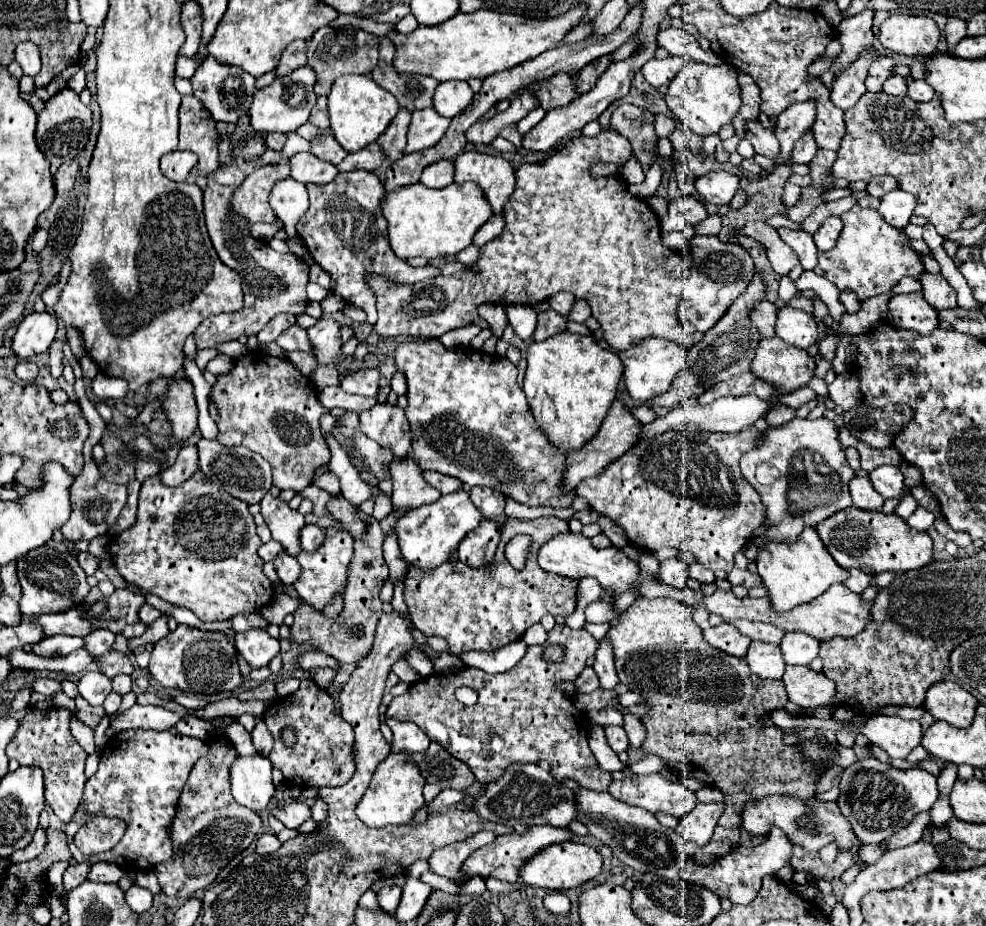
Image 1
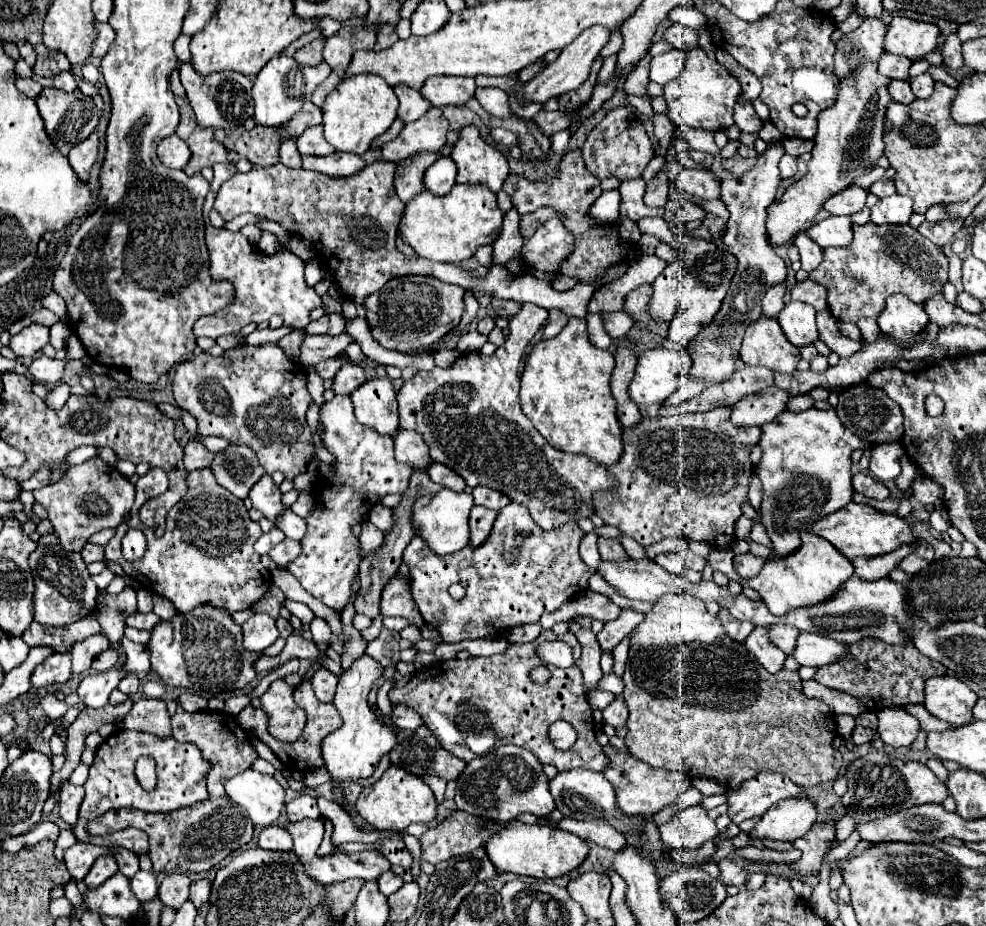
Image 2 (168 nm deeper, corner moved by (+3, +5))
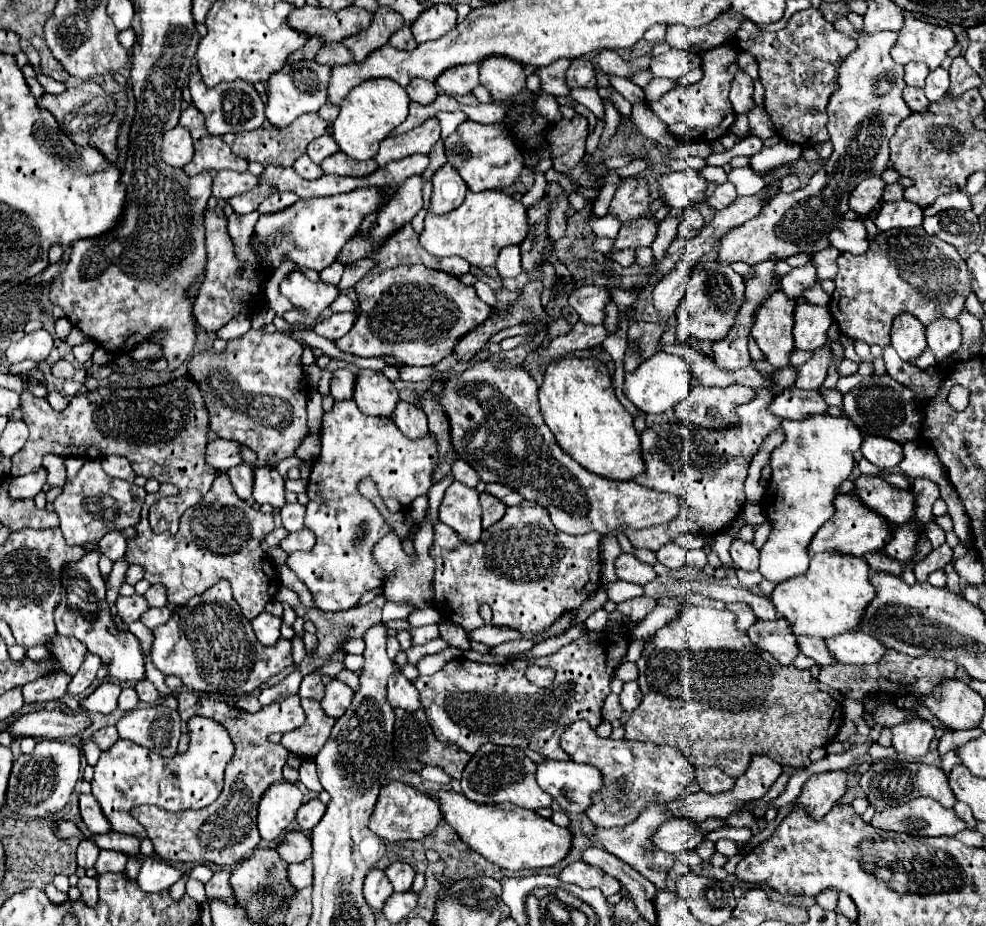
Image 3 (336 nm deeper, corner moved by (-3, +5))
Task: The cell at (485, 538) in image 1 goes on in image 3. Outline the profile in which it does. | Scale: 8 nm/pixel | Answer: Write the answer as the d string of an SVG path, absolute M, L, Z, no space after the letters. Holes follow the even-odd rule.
M486 492L480 494L480 506L482 506L482 528L484 530L490 528L492 524L496 524L506 512L506 506Z

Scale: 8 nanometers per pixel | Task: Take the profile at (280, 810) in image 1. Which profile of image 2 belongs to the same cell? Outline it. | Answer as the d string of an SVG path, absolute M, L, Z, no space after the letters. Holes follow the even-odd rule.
M298 796L286 804L286 814L290 822L300 822L304 818L318 818L316 798L312 796Z

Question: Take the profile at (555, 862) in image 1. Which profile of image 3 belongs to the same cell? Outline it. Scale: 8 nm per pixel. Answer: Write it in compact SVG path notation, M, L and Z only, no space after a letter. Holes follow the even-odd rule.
M440 790L434 798L440 802L446 822L454 828L462 842L504 870L518 872L550 868L562 862L572 848L572 832L568 828L560 828L532 810L522 810L508 802L502 806L478 806L452 790Z

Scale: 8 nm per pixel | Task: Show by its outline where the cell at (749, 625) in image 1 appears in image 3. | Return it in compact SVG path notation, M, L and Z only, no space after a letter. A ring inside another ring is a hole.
M796 636L800 654L806 654L808 658L812 658L818 666L824 664L832 664L834 658L830 658L830 652L826 650L826 644L822 638L814 638L814 636Z

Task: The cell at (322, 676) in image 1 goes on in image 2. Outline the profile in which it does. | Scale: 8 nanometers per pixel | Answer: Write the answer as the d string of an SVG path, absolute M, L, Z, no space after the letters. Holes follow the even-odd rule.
M322 668L314 674L312 688L314 688L320 702L332 702L334 694L336 694L336 682L338 682L338 678L326 668Z

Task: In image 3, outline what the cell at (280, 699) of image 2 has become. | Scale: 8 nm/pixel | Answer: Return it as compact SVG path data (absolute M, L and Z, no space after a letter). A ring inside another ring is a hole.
M180 692L178 696L178 712L181 718L181 737L177 752L186 752L189 745L188 720L192 716L212 718L222 722L234 742L234 756L230 758L224 772L224 790L216 802L202 810L186 810L186 812L164 812L156 806L136 806L130 814L146 828L148 838L154 844L156 856L166 862L192 862L192 864L216 864L216 866L232 866L238 860L248 858L260 844L260 834L256 828L256 812L258 802L272 782L280 782L282 766L288 760L288 750L280 744L270 744L266 738L272 732L290 732L300 728L306 722L306 714L300 706L300 696L292 694L272 704L264 706L260 712L250 714L238 710L234 706L226 706L224 702L216 702L208 696L198 696L194 692Z

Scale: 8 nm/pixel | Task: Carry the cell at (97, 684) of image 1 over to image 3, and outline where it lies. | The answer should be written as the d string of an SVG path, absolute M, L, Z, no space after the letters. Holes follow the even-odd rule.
M102 682L90 696L86 696L80 706L86 712L100 712L100 714L110 714L118 706L118 696L120 696L120 686L112 682Z

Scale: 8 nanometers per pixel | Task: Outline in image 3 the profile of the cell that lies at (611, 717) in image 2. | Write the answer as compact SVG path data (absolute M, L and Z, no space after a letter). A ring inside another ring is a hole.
M628 682L624 684L624 690L620 694L620 706L624 712L632 712L640 706L640 700L642 700L642 694L640 694L640 688L636 682Z

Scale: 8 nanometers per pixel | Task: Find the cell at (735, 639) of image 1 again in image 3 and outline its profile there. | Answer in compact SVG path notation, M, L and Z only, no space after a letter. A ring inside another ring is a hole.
M732 602L732 604L728 604L726 608L736 614L736 628L738 628L740 632L748 632L748 628L756 622L754 612L750 610L750 606L744 606L744 604L740 604L740 602Z

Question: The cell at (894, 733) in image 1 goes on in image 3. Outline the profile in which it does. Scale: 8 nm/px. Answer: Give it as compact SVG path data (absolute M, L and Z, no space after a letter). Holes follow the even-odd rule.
M906 718L904 722L892 726L894 748L900 754L920 758L928 752L930 740L934 738L934 726L928 720Z

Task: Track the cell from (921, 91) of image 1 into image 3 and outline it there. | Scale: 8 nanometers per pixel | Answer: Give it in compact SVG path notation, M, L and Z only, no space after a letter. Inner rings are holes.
M944 68L932 70L926 78L924 92L926 92L926 98L930 102L938 102L948 92L948 72Z

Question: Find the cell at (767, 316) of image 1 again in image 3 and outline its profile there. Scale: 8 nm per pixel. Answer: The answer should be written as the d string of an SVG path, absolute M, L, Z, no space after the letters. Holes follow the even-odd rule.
M806 264L806 266L800 266L800 268L794 268L790 274L786 274L782 280L780 280L780 290L796 300L802 296L802 290L812 286L816 282L816 270L814 270L814 264Z

